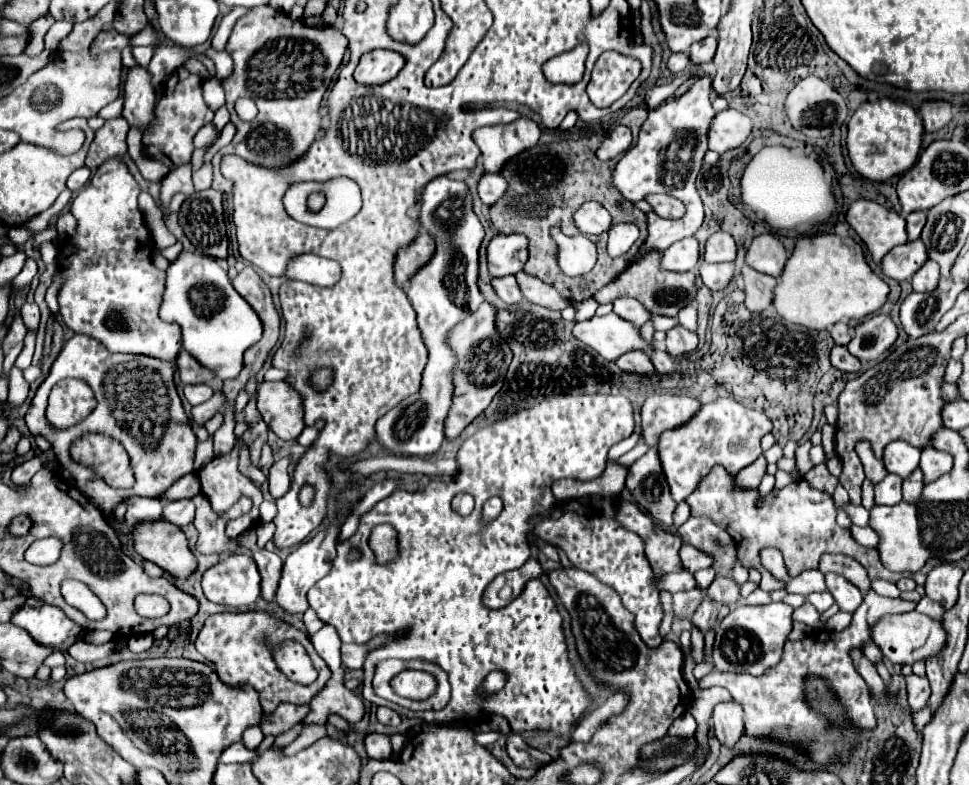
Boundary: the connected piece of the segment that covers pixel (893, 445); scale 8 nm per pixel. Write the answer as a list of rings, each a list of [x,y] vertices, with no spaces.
[[[890,441],[884,449],[884,465],[890,473],[896,473],[900,477],[908,477],[918,461],[920,461],[920,449],[904,443],[904,441]]]

